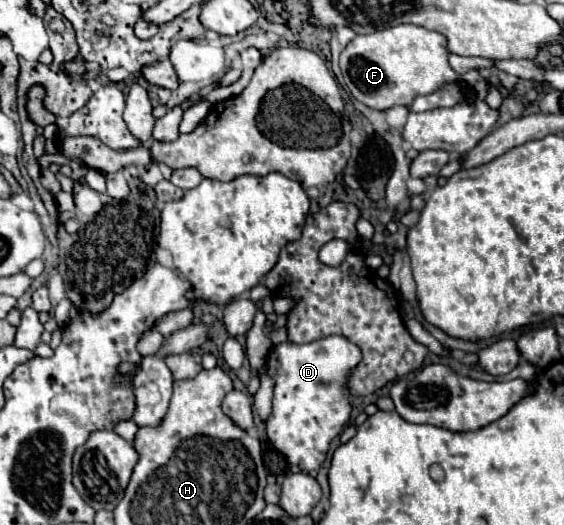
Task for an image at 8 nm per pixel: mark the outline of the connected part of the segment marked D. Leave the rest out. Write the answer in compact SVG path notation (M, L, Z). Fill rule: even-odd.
M323 338L319 342L309 342L309 344L281 342L273 346L267 360L267 372L275 382L273 412L265 424L271 444L283 456L287 456L289 464L297 464L299 468L305 470L321 468L321 464L327 458L331 440L339 436L351 420L351 390L347 390L347 382L359 362L361 362L361 350L347 338Z

